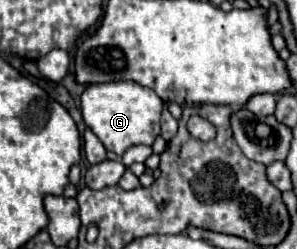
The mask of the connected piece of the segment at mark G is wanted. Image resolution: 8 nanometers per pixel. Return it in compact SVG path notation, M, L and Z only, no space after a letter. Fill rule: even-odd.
M104 82L88 84L82 92L82 118L86 126L100 138L106 150L122 156L130 146L152 144L160 134L160 114L164 110L162 100L152 88L136 82Z

